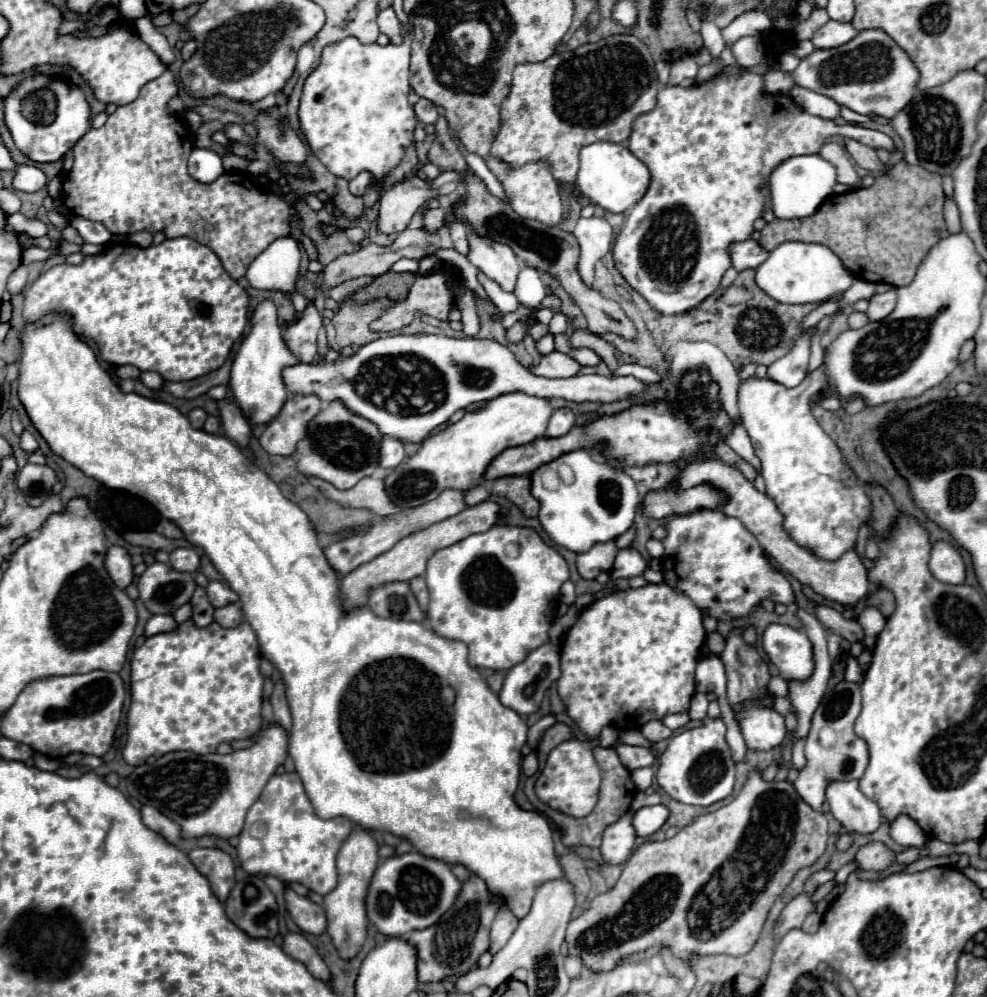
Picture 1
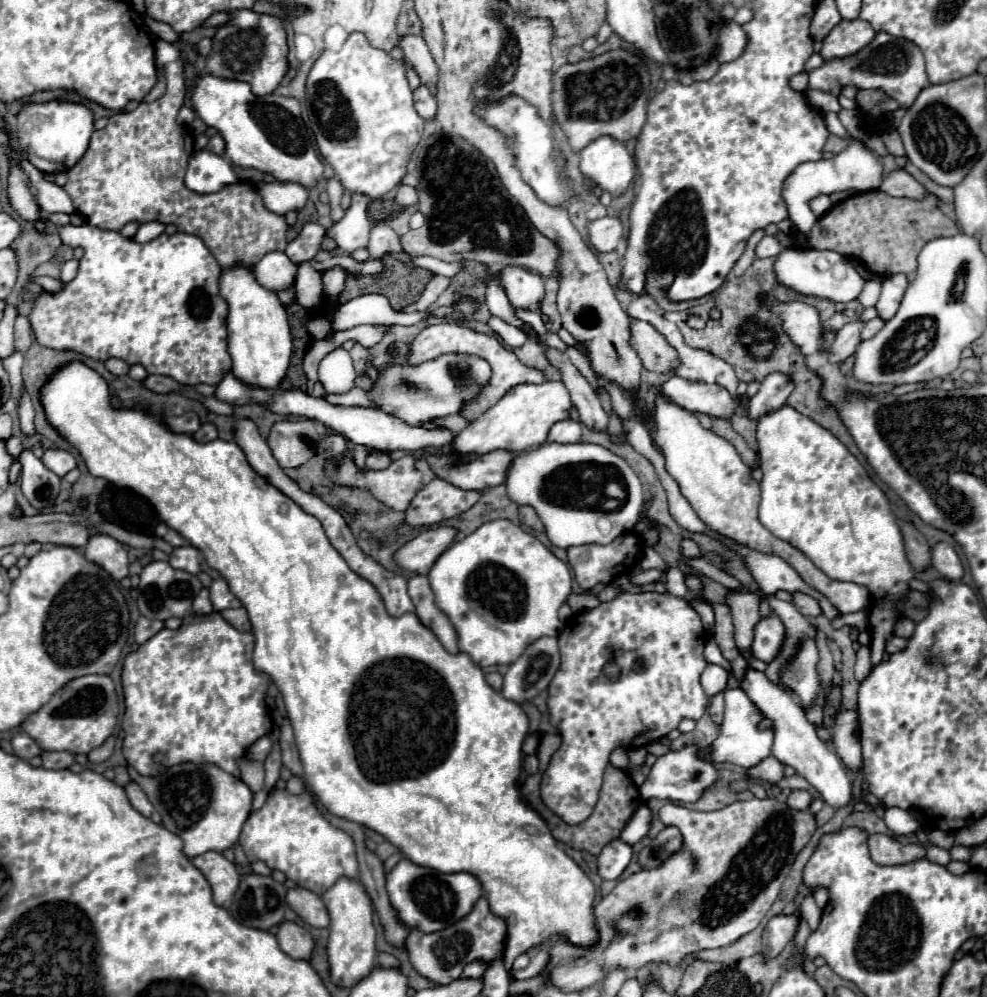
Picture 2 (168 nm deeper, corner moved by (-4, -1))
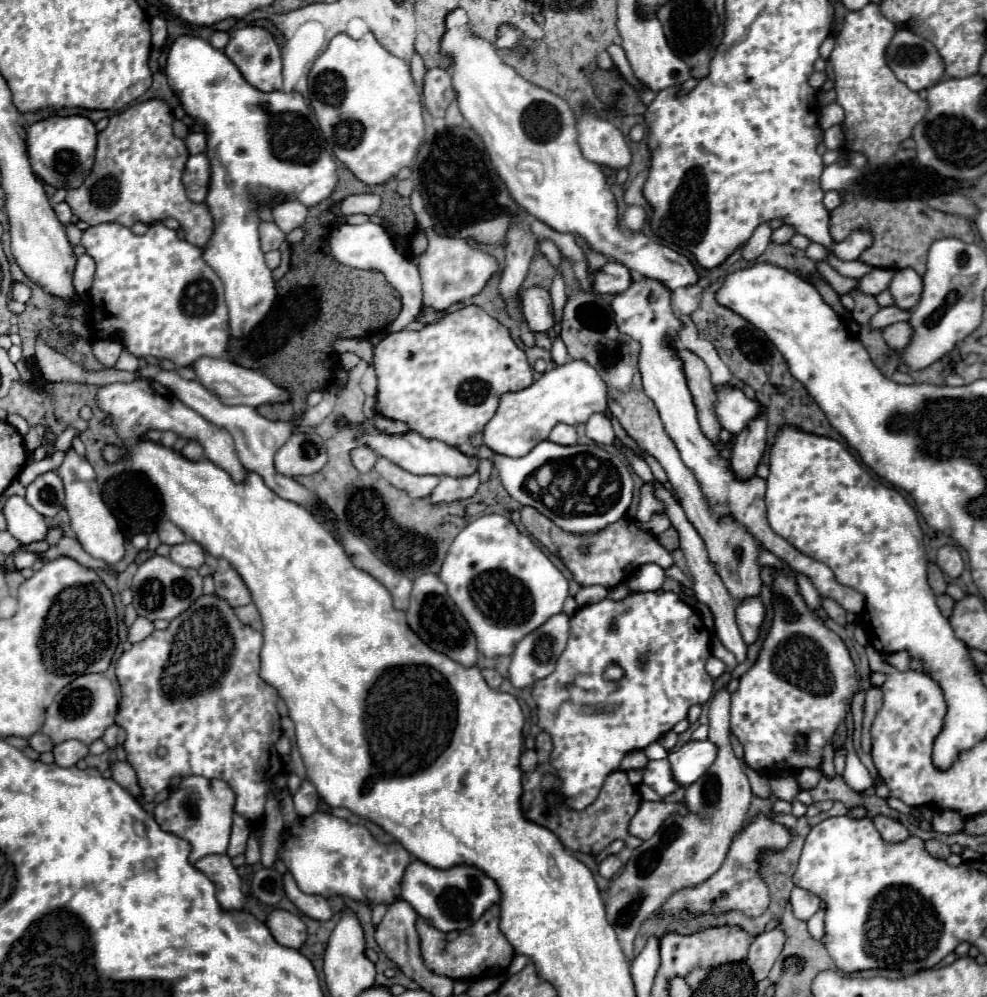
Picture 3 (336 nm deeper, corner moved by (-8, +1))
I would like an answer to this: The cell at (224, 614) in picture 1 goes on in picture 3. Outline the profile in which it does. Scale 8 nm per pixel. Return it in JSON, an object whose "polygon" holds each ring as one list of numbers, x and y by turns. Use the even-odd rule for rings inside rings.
{"polygon":[[249,603,245,607,237,607,235,615,241,619,241,623,245,623,245,625,257,629,257,631,261,631,261,617,259,617,259,611,257,611,257,607,253,603]]}

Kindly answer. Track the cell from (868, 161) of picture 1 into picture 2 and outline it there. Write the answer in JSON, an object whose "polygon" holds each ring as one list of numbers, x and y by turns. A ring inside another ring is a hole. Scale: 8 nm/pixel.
{"polygon":[[893,171,891,175,885,177,885,181,879,187,881,191,893,195,893,197,909,197,909,199,925,199,929,191,915,181,907,171]]}

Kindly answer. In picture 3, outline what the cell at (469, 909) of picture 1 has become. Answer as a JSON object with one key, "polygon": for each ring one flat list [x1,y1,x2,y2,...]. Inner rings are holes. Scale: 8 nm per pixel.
{"polygon":[[489,907,479,921,469,925,463,931,451,931,441,933,433,927,427,927,423,919,417,919,417,933,421,939,421,957,429,971,435,975,445,975,449,979,469,979,477,981,483,977,501,975,507,971,515,951,511,943,505,939,505,935,499,929,499,907]]}

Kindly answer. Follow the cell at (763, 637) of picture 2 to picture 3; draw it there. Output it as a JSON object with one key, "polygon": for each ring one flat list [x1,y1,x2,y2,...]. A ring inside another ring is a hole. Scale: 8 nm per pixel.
{"polygon":[[759,597,743,599,737,605,737,625,747,645,753,645,757,641,763,619,765,619,765,607]]}

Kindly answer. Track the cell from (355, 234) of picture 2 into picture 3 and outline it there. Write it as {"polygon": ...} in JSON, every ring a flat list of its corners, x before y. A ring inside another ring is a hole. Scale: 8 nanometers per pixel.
{"polygon":[[375,223,337,225,329,233,329,251,331,251,331,255,339,263,343,263,347,267,353,267,353,269,377,269,377,271,381,271,387,277,387,281,401,293,403,311,387,327,389,333,401,331,401,329,405,329,413,321,413,317,421,309,421,277,419,277,417,267,395,249,391,237,385,233,385,229,381,225,375,225]]}

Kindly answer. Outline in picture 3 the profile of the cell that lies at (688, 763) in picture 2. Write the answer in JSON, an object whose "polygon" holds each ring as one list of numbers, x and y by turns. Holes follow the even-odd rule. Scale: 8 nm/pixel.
{"polygon":[[667,759,649,761,647,767,643,769,643,783,649,785,661,797,667,797,667,795,675,793,677,789,681,789,681,785,675,781,675,777,671,773,671,765]]}

